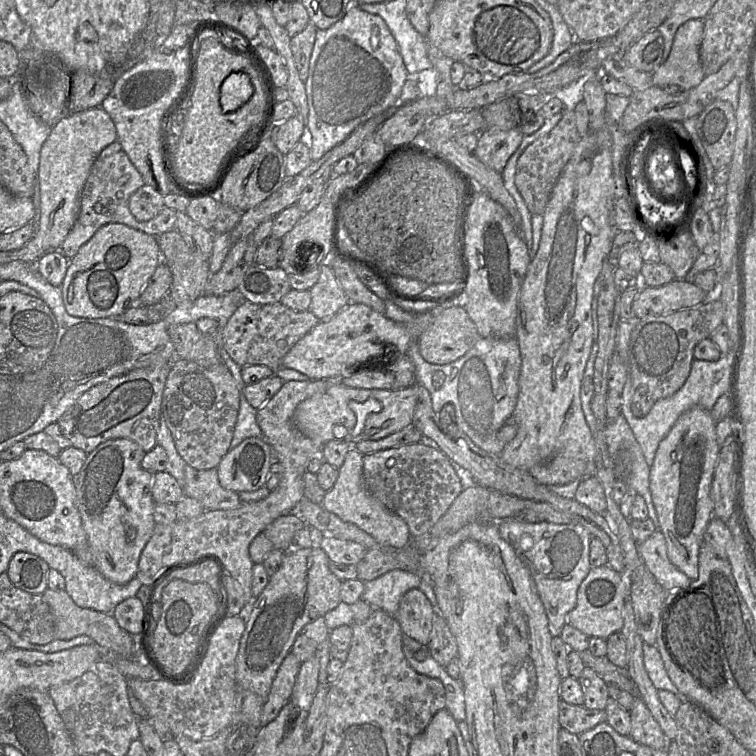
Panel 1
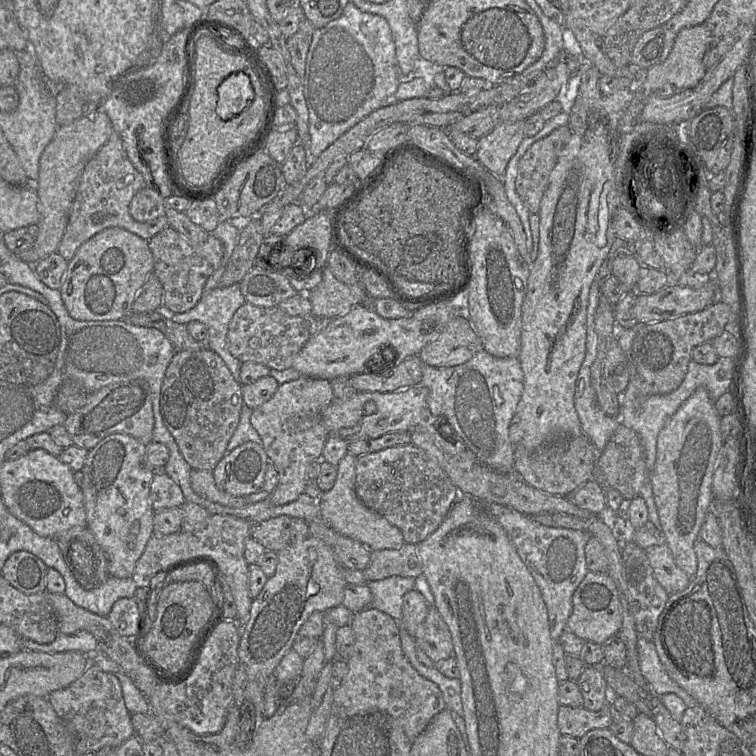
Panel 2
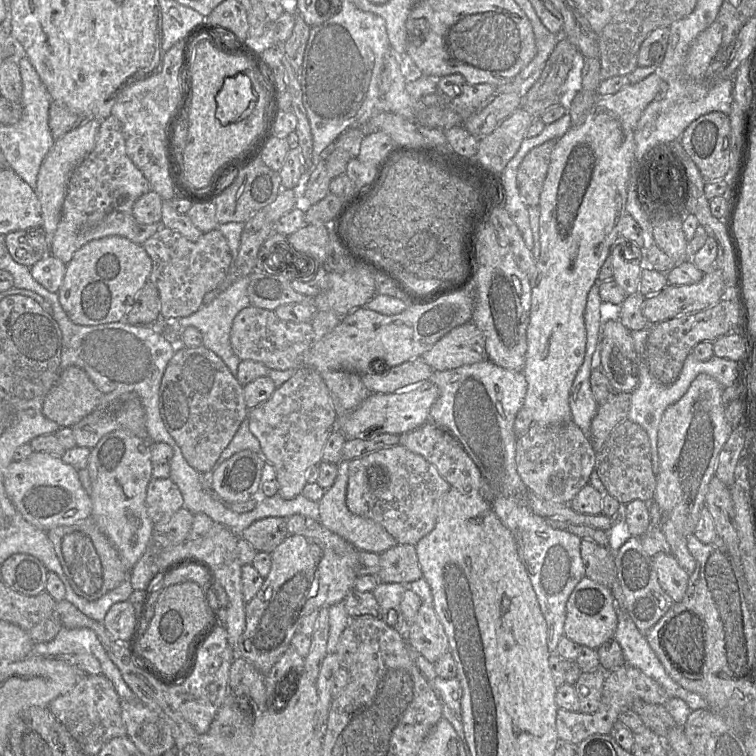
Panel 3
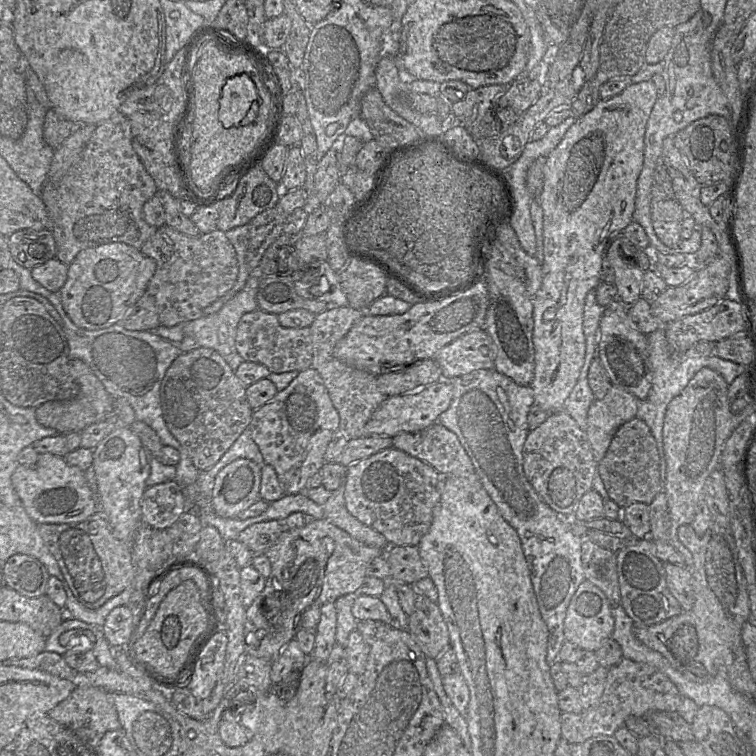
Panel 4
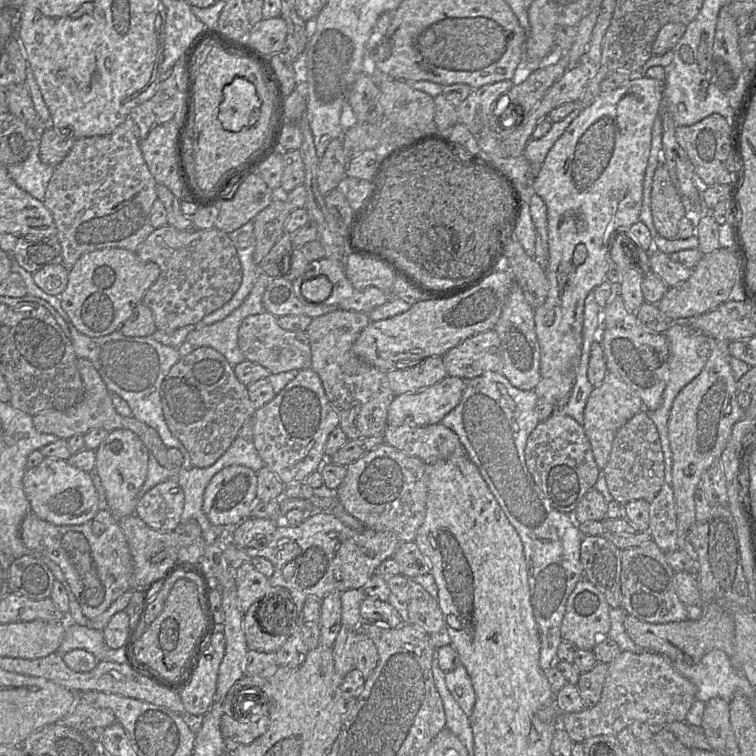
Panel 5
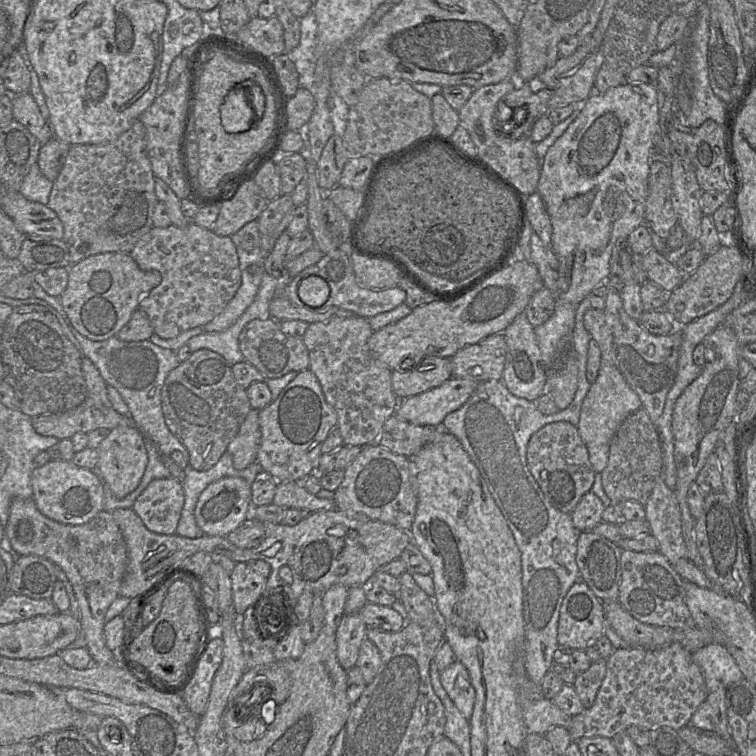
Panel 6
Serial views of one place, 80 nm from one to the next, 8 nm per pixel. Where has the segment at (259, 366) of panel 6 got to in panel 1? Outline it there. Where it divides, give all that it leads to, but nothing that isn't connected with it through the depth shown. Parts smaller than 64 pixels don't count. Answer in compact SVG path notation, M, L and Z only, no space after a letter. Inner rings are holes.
M244 301L229 318L223 330L224 348L241 367L265 365L273 371L282 367L282 359L320 320L309 310L294 311L281 302L255 304Z

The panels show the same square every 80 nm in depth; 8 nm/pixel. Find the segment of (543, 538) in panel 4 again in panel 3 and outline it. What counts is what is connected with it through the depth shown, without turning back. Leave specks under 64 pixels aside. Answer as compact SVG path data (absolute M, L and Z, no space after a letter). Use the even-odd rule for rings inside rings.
M484 360L459 368L433 371L430 381L437 386L439 395L429 413L429 422L450 432L462 445L467 454L479 468L483 478L494 490L492 507L496 515L512 533L520 560L524 564L536 593L541 612L547 623L547 644L549 652L555 652L564 635L567 600L585 577L581 558L581 538L568 530L555 529L548 525L546 519L534 513L528 503L531 492L522 481L516 469L516 441L513 431L515 417L524 405L527 382L523 372L511 371Z

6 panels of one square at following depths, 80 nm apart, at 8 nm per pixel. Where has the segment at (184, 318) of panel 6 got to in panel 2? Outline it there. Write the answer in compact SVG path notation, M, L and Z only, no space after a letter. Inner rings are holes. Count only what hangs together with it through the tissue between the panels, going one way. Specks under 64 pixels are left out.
M167 227L148 241L153 255L153 273L163 287L164 311L168 314L184 313L192 309L203 295L203 288L210 275L220 266L223 256L222 242L213 236L198 246L192 246L176 230Z

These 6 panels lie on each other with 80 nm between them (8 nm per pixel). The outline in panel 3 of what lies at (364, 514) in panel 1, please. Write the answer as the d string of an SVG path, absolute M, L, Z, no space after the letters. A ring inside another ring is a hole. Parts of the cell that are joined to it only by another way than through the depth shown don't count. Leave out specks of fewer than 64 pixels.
M342 459L338 464L338 473L334 484L325 491L318 502L320 523L331 532L339 535L356 549L381 554L398 543L379 523L352 513L346 504L346 491L349 479L349 461Z

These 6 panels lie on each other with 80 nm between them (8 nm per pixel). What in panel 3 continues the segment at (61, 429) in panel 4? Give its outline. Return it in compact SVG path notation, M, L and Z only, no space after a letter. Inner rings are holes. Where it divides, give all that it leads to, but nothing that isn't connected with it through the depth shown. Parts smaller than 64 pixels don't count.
M69 366L44 397L42 412L60 427L72 427L96 408L102 395L83 369Z

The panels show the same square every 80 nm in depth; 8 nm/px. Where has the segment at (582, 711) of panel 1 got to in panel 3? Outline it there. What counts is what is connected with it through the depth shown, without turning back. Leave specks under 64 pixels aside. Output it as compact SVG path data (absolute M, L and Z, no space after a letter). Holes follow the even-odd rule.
M624 664L622 667L606 674L602 689L601 703L595 713L586 714L558 709L556 716L557 734L560 742L580 744L591 735L610 734L613 725L618 721L619 715L626 710L632 710L634 701L642 700L650 704L665 705L670 698L663 687L655 680L646 676L640 670Z

